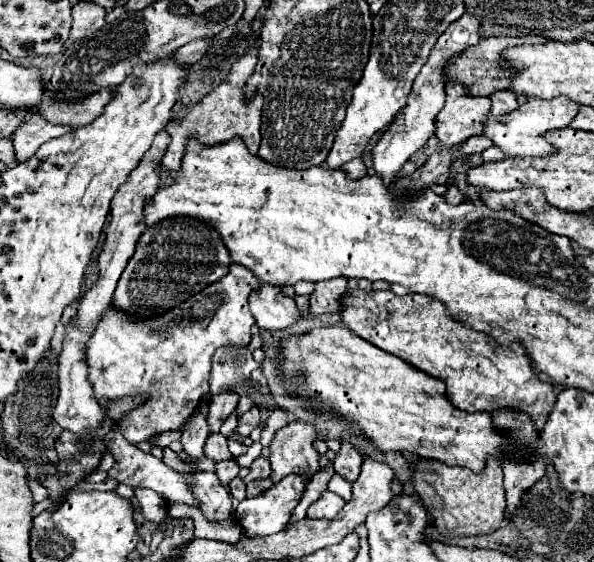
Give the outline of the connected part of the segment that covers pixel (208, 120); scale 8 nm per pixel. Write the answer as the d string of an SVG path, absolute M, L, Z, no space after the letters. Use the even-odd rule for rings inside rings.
M254 40L254 44L250 46L250 50L230 68L230 74L226 76L226 80L222 80L210 94L206 94L200 102L196 102L194 106L186 106L184 110L184 116L176 122L176 120L170 120L166 124L166 132L170 134L172 142L164 154L164 170L166 172L172 172L172 170L178 170L180 168L180 160L182 160L182 154L184 154L184 146L186 146L186 140L196 134L200 138L202 144L220 144L220 142L226 142L234 136L240 136L248 150L252 154L258 154L258 148L260 148L260 114L262 114L262 106L264 106L264 100L262 100L262 94L256 90L256 94L252 96L252 100L246 98L244 94L244 84L246 84L246 78L254 72L254 66L258 62L258 40Z

